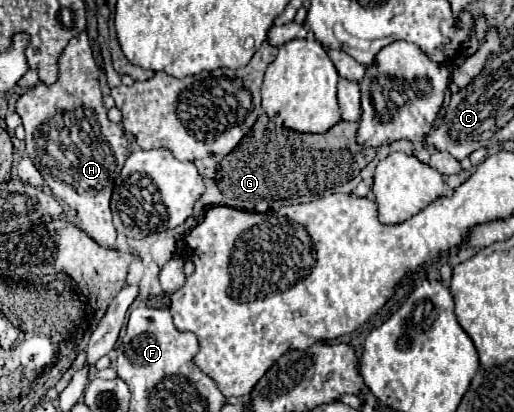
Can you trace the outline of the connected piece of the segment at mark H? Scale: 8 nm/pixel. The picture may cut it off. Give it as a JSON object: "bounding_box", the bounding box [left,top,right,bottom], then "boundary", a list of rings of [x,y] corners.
{"bounding_box":[17,32,129,248],"boundary":[[[81,32],[73,40],[69,40],[69,44],[65,46],[57,62],[59,62],[59,78],[55,84],[51,86],[37,84],[35,88],[27,90],[17,100],[17,112],[27,132],[27,138],[25,138],[27,154],[31,162],[35,164],[35,168],[41,172],[45,184],[53,190],[53,194],[77,212],[79,228],[103,248],[117,248],[117,240],[115,240],[117,234],[111,222],[109,200],[111,200],[115,178],[119,176],[123,162],[129,156],[127,138],[125,138],[125,132],[107,118],[107,108],[101,102],[103,94],[99,88],[99,68],[93,60],[87,32]]]}

